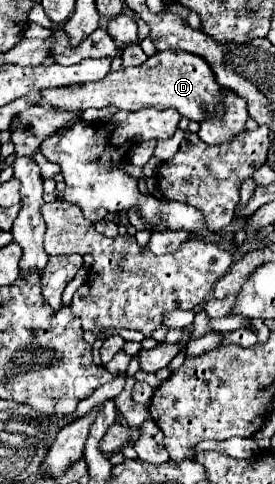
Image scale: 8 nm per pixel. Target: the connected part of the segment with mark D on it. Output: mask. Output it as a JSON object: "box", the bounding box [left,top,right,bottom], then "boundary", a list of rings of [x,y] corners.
{"box":[39,51,225,123],"boundary":[[[159,51],[137,67],[111,71],[101,81],[45,89],[39,105],[47,109],[57,107],[71,111],[85,111],[89,107],[103,109],[109,105],[115,105],[117,109],[125,111],[139,111],[147,107],[177,109],[181,117],[201,123],[203,119],[207,119],[207,115],[223,115],[223,93],[225,89],[215,83],[211,67],[207,67],[207,61],[199,59],[199,55],[191,55],[187,51]]]}

